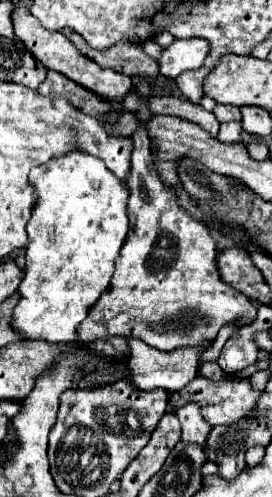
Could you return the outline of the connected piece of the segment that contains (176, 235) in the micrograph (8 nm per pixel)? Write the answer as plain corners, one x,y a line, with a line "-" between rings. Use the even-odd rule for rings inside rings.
138,131
132,137
134,151
132,151
132,173
128,179
130,199
128,199
128,219
130,231
126,235
126,243
116,259
116,271
110,281
110,287
100,295
98,303
90,307
90,315
78,327
78,343
88,347
90,343
110,337
136,337
142,339
146,345
158,351
174,351
178,347
202,347
202,343
212,343
226,323
248,325
256,319
256,307
250,303
246,295
234,291
234,287
226,285
220,279
216,267
216,243
206,229
206,225
194,221
184,209
178,207
176,193
166,189
160,181
160,175
154,169
148,135
146,131
-
140,189
148,189
148,199
142,197

